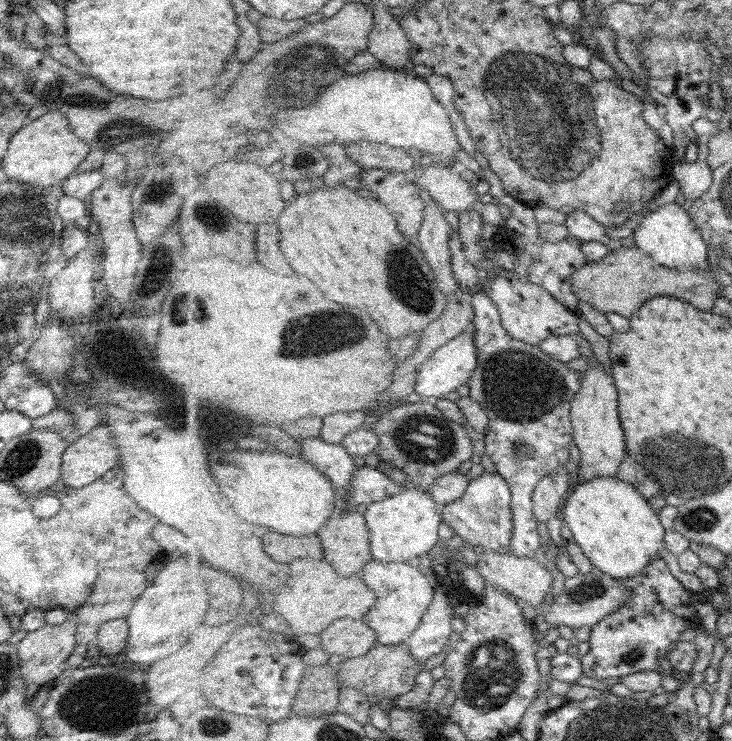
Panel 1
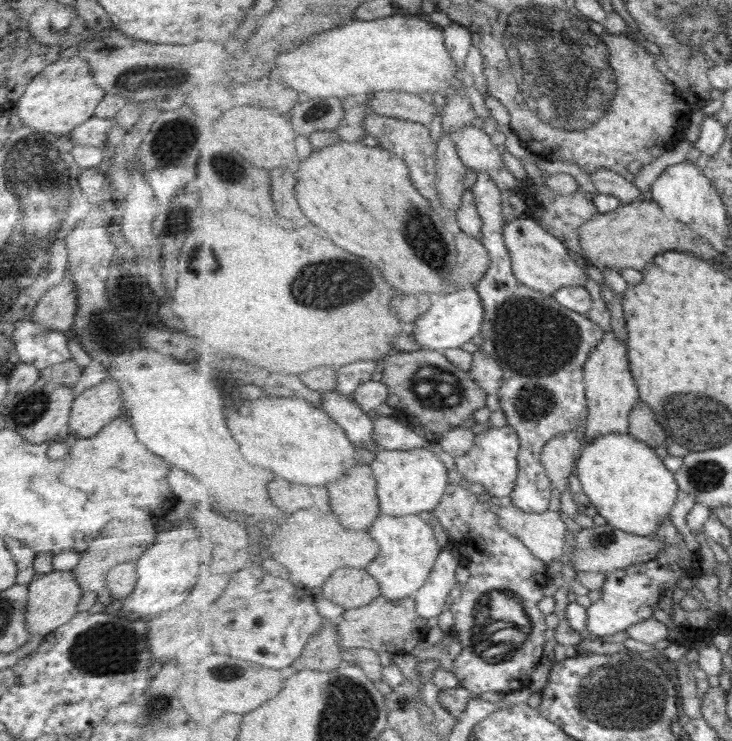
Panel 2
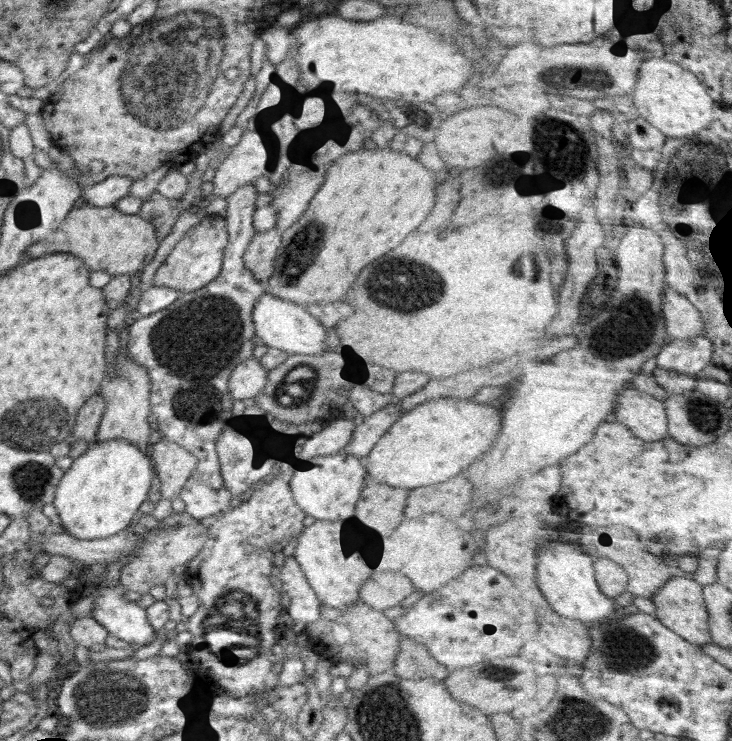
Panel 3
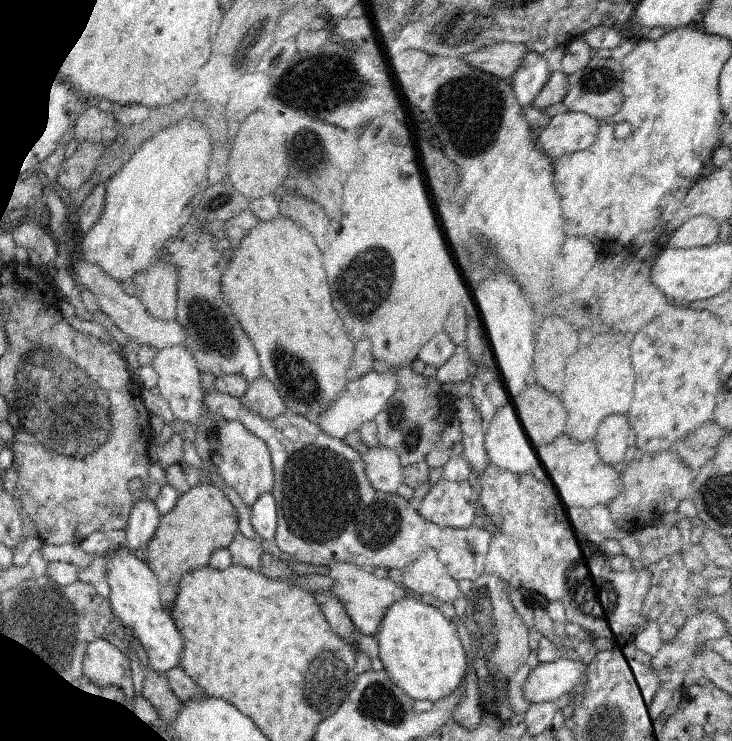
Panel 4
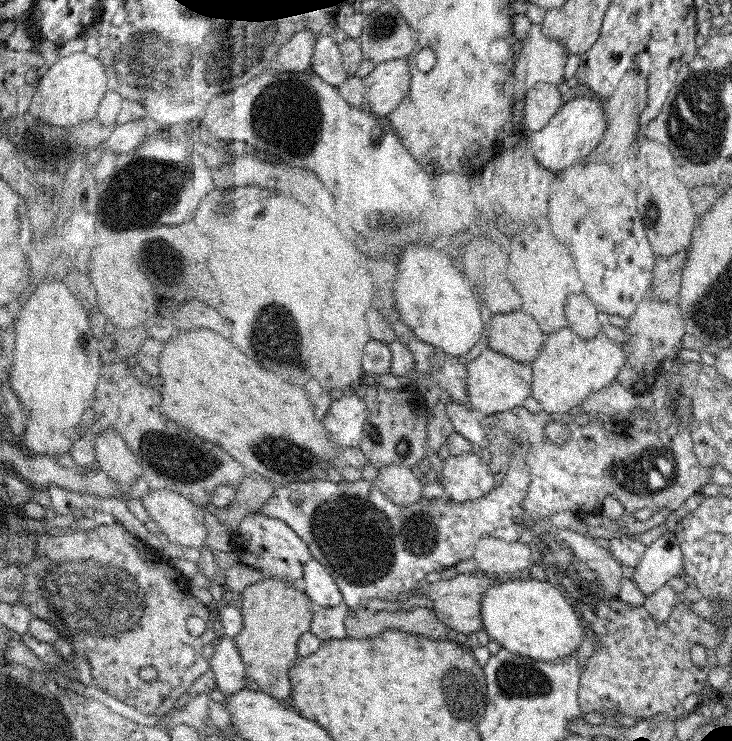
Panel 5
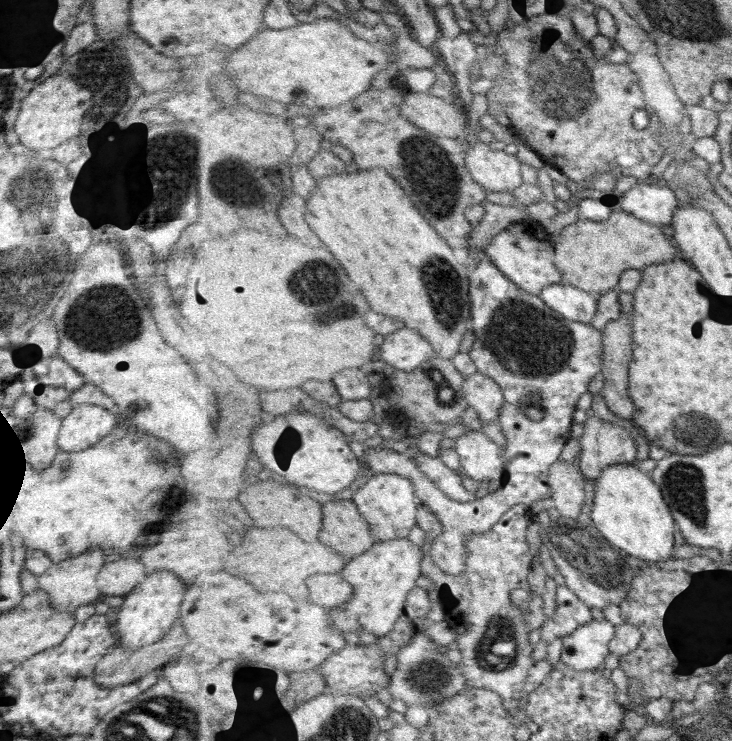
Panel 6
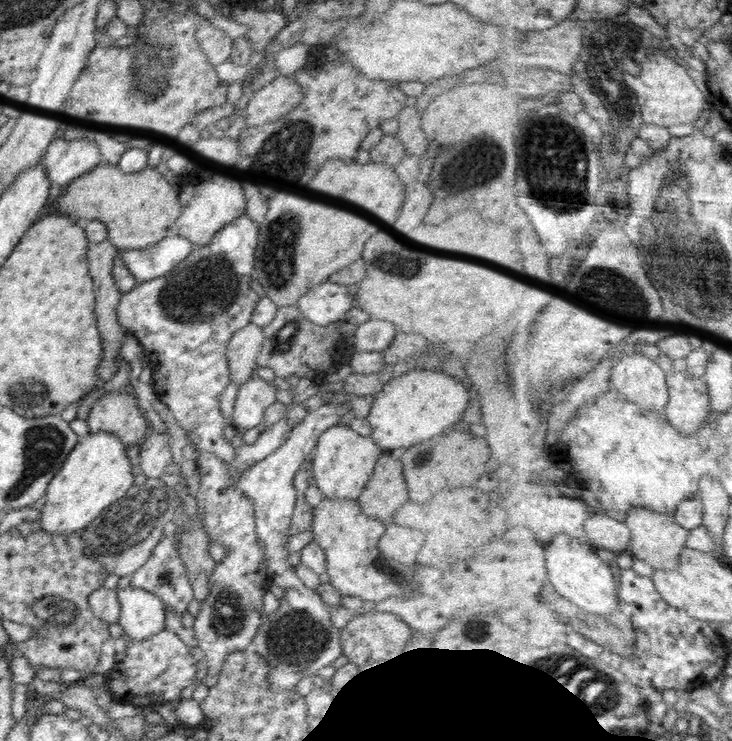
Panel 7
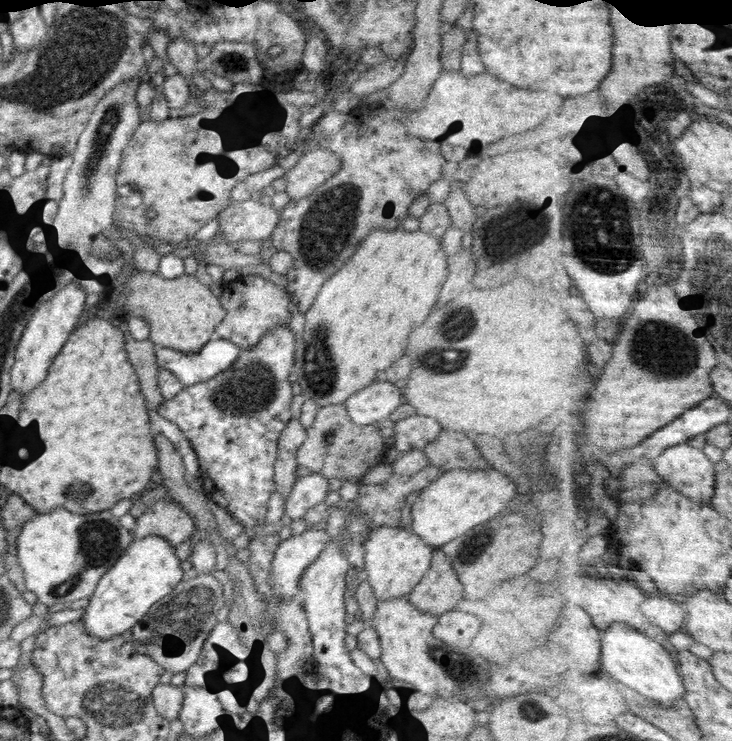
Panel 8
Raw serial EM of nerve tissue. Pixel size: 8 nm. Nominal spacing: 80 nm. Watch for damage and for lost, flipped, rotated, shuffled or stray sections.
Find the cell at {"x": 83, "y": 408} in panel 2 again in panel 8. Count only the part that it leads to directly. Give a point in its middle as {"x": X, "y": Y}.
{"x": 689, "y": 468}

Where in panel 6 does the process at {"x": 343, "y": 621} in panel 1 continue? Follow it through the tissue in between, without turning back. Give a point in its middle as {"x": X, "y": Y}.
{"x": 330, "y": 590}

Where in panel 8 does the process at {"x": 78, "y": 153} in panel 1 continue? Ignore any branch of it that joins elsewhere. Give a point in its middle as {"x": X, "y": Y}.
{"x": 711, "y": 152}

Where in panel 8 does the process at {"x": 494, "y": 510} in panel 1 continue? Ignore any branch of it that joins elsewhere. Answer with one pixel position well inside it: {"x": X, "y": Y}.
{"x": 310, "y": 491}

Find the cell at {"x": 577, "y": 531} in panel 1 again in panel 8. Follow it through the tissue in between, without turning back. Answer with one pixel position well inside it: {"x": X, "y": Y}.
{"x": 149, "y": 570}

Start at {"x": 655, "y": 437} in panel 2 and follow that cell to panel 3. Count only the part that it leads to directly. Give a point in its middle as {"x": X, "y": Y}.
{"x": 86, "y": 429}

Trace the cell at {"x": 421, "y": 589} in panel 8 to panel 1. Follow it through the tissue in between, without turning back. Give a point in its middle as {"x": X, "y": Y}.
{"x": 345, "y": 540}

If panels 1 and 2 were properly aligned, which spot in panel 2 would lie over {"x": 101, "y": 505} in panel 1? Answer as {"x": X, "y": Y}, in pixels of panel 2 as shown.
{"x": 113, "y": 450}

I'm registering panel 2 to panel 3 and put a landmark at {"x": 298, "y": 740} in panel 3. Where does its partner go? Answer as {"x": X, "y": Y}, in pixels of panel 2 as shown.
{"x": 433, "y": 740}

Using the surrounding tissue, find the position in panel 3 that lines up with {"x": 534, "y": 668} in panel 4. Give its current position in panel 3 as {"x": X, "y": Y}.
{"x": 135, "y": 607}

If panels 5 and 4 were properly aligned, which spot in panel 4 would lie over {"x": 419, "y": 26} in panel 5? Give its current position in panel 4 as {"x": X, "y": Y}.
{"x": 634, "y": 100}

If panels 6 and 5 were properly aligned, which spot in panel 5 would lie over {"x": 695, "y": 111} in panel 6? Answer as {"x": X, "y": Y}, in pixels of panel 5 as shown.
{"x": 146, "y": 728}

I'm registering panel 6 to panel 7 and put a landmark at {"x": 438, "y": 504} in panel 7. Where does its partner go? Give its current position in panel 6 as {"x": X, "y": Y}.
{"x": 287, "y": 549}

